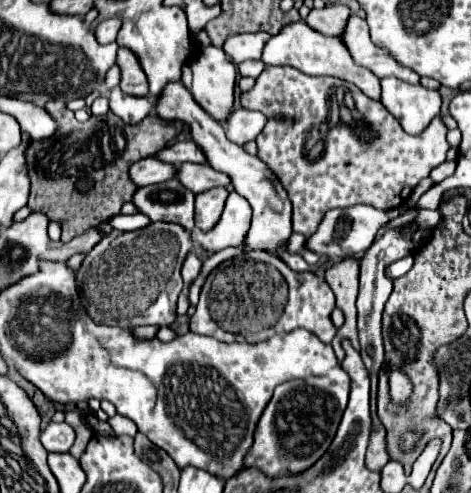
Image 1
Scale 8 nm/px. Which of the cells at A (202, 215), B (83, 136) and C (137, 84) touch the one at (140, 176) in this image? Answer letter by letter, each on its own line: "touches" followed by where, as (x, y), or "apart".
A: apart
B: touches (132, 165)
C: apart

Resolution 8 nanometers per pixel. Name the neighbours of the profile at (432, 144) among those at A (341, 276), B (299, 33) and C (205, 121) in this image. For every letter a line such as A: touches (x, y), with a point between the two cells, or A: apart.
A: apart
B: touches (326, 75)
C: touches (282, 188)

